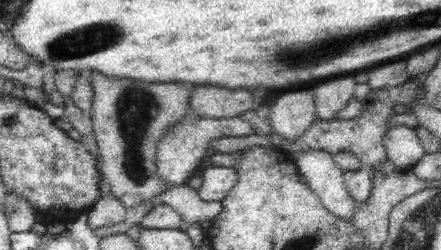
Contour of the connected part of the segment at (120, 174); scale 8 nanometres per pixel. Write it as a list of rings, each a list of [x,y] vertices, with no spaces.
[[[93,72],[88,78],[94,92],[90,116],[100,150],[101,170],[109,183],[112,197],[117,198],[127,210],[147,204],[169,192],[171,187],[159,177],[156,164],[157,142],[165,130],[171,128],[189,110],[189,92],[194,85],[143,84],[135,80],[111,80]]]

